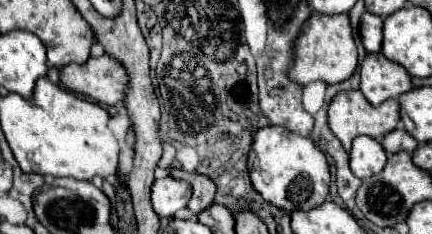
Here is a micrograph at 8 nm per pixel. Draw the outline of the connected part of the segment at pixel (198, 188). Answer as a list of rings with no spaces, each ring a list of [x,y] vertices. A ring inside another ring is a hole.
[[[170,168],[170,176],[172,178],[180,178],[180,180],[188,180],[192,184],[194,194],[192,194],[192,198],[188,202],[188,208],[194,214],[202,212],[204,208],[208,208],[214,202],[216,188],[214,188],[214,182],[208,176],[196,174],[196,172],[186,172],[186,170],[180,170],[180,168],[174,168],[174,170]]]

